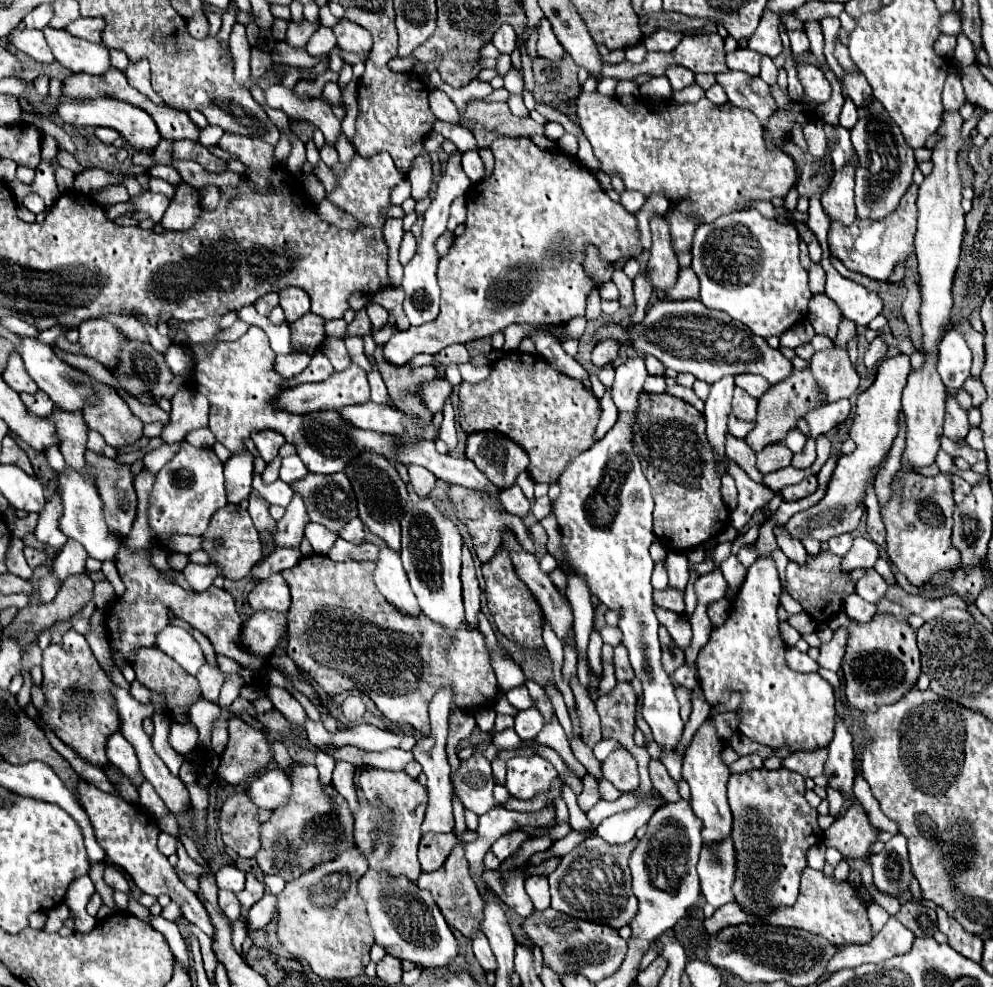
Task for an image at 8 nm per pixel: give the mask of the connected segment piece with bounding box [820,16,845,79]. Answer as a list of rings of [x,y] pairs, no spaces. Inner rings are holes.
[[[826,16],[820,21],[820,25],[824,35],[824,55],[826,61],[835,73],[836,77],[839,79],[843,76],[845,71],[834,57],[833,52],[835,43],[838,40],[839,30],[841,28],[840,20],[838,18]]]

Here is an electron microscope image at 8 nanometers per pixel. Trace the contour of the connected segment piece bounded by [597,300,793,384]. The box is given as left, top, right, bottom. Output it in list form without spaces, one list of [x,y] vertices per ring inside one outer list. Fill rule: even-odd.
[[[699,300],[655,302],[641,324],[635,324],[627,330],[623,330],[619,324],[607,324],[597,332],[599,340],[607,336],[617,338],[621,344],[631,340],[637,350],[653,354],[665,364],[665,368],[691,372],[695,378],[709,384],[729,374],[761,374],[771,384],[777,384],[793,372],[791,360],[787,360],[779,350],[773,350],[765,338],[755,336],[745,324],[729,318],[725,312],[707,310]]]

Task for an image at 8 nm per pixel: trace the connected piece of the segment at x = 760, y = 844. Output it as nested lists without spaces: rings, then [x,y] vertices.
[[[749,770],[743,774],[733,774],[727,782],[729,806],[733,810],[733,842],[737,850],[737,882],[733,884],[735,900],[749,910],[769,910],[769,906],[787,906],[797,900],[801,870],[807,866],[807,850],[821,842],[821,828],[817,824],[817,810],[805,800],[803,776],[791,770]]]

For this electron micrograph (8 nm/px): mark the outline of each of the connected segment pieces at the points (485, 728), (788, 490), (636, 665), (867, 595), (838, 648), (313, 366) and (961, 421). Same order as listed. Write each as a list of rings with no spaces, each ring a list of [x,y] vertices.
[[[481,710],[481,714],[475,714],[475,720],[481,732],[489,732],[495,724],[495,710]]]
[[[807,476],[805,480],[801,480],[797,484],[785,486],[781,490],[781,496],[783,496],[783,500],[801,500],[801,498],[813,494],[815,490],[817,490],[817,478],[815,476]]]
[[[631,358],[625,364],[615,368],[615,382],[613,382],[613,402],[619,410],[617,424],[601,438],[593,448],[581,452],[571,462],[567,462],[565,470],[561,472],[557,484],[561,488],[559,498],[553,502],[553,514],[557,516],[557,524],[561,530],[561,544],[565,552],[565,564],[585,578],[589,592],[599,598],[609,610],[617,610],[619,616],[619,630],[623,632],[621,644],[629,652],[631,668],[635,674],[639,674],[639,680],[643,684],[643,718],[653,730],[653,738],[657,744],[665,748],[663,764],[673,776],[675,782],[681,780],[681,756],[673,752],[675,744],[681,738],[683,732],[683,720],[679,718],[679,702],[675,696],[675,686],[669,682],[663,666],[661,666],[661,648],[659,648],[659,620],[653,612],[653,586],[651,586],[651,572],[653,572],[653,560],[649,556],[649,546],[655,540],[653,534],[653,494],[649,480],[645,478],[639,458],[635,456],[631,448],[631,424],[635,422],[637,412],[637,394],[643,390],[643,382],[647,378],[647,368],[643,358]]]
[[[867,568],[857,582],[857,594],[867,602],[877,602],[877,598],[885,596],[885,592],[887,592],[887,582],[873,568]]]
[[[841,626],[841,628],[835,630],[833,640],[829,644],[823,644],[821,646],[821,656],[819,656],[819,666],[821,668],[833,670],[833,672],[839,670],[841,660],[843,660],[843,654],[845,654],[847,638],[849,638],[849,632],[845,630],[845,626]]]
[[[317,352],[313,358],[315,360],[301,374],[298,374],[295,378],[285,380],[286,388],[292,388],[293,384],[301,384],[301,382],[321,382],[321,380],[325,380],[333,372],[333,366],[331,366],[327,356]]]
[[[953,394],[947,396],[947,412],[945,412],[945,424],[943,424],[943,434],[951,440],[961,440],[969,432],[969,420],[967,412],[959,406],[957,398]]]

